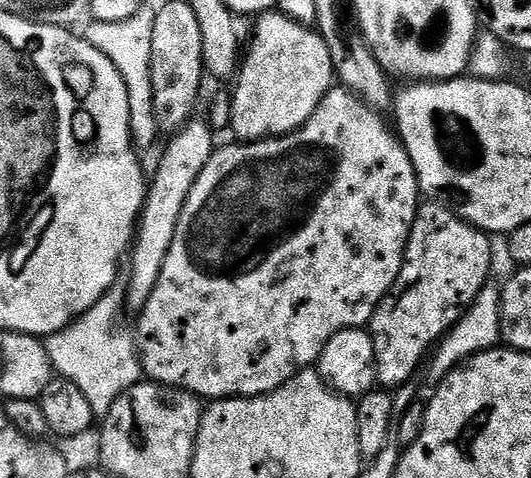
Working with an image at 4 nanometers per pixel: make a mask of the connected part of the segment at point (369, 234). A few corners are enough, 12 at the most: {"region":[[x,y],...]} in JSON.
{"region":[[334,86],[215,147],[137,317],[153,383],[262,396],[369,325],[420,203]]}

